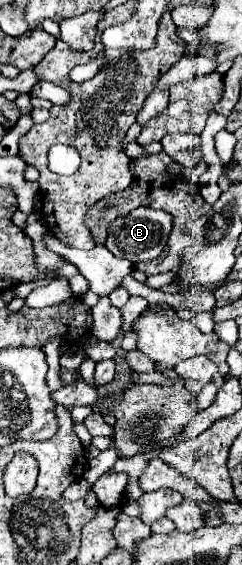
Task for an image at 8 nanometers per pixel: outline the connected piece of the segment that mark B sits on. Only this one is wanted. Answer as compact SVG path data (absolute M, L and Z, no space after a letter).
M140 206L140 208L134 208L132 212L128 212L126 216L118 216L110 224L108 236L106 236L106 248L114 256L126 258L132 264L148 262L162 254L162 238L168 238L170 230L172 230L172 216L168 212L154 210L150 206Z

